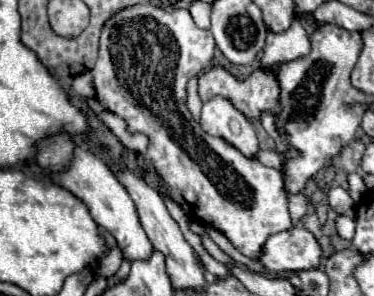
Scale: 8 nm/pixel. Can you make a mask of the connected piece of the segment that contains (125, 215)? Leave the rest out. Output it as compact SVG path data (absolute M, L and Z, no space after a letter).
M76 147L70 167L62 173L50 175L50 179L56 181L60 187L68 189L80 201L84 201L92 219L98 223L98 227L102 227L114 235L114 239L118 241L118 247L124 251L124 259L128 259L128 261L148 259L154 253L152 241L148 239L148 235L138 219L138 211L136 211L132 197L128 195L124 185L118 181L118 177L108 169L108 165L102 157L96 157L92 151L88 151L84 147Z

